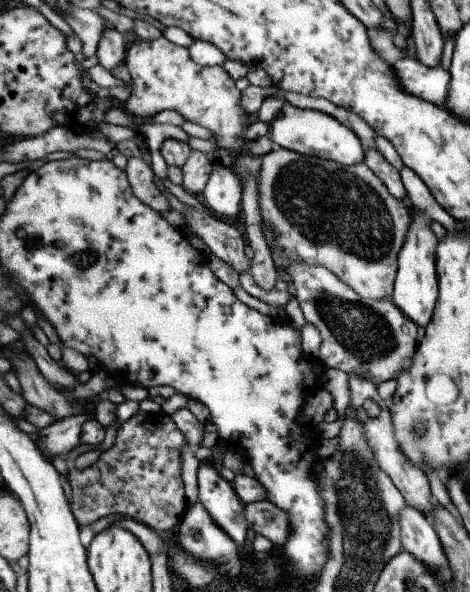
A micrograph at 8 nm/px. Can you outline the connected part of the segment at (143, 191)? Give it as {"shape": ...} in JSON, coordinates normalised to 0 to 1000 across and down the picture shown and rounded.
{"shape":[[[302,265],[277,267],[264,289],[272,296],[272,306],[277,306],[285,329],[298,336],[298,343],[323,350],[338,360],[364,355],[362,340],[353,336],[353,329],[345,326],[345,319],[332,309],[323,282]]]}

